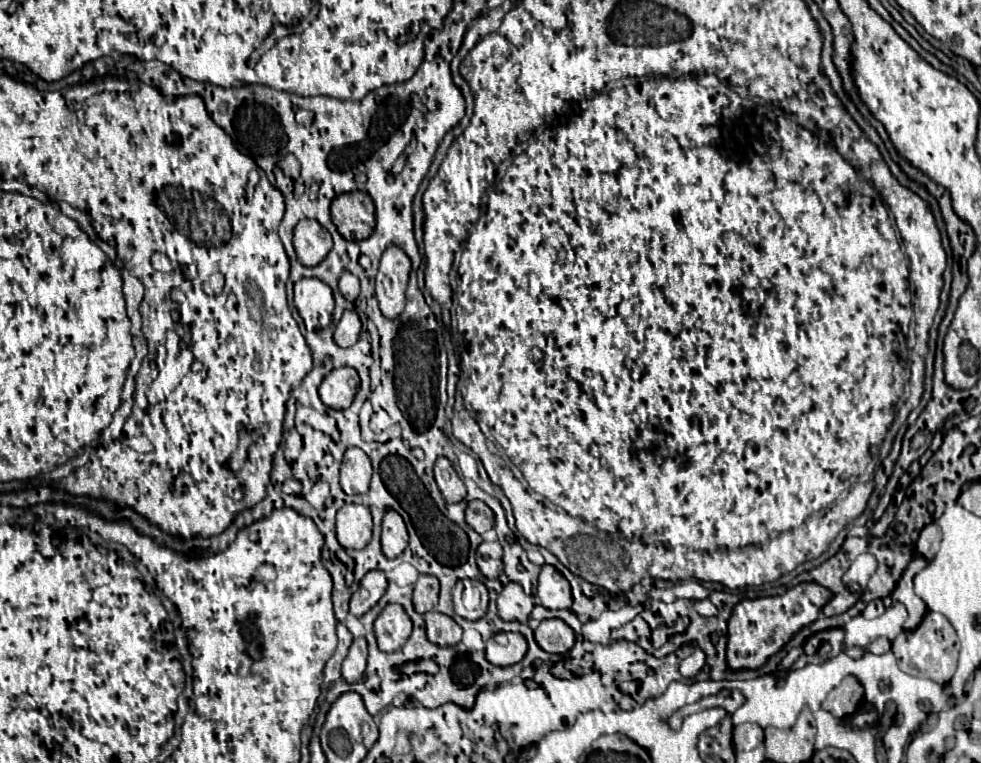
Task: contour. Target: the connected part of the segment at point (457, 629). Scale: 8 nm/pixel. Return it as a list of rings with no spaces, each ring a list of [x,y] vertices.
[[[438,611],[424,613],[428,639],[440,647],[454,647],[462,639],[462,627],[448,615]]]

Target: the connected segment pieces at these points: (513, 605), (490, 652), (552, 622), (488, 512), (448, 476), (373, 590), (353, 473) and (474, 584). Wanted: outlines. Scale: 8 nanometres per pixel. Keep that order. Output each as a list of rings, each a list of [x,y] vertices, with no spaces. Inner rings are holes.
[[[508,583],[498,595],[496,603],[498,603],[498,615],[504,621],[524,621],[530,617],[534,609],[532,597],[526,595],[522,585],[518,583]]]
[[[498,632],[486,641],[486,659],[496,667],[510,667],[524,659],[528,643],[520,633]]]
[[[546,619],[534,629],[536,643],[548,653],[566,653],[576,641],[576,633],[562,619]]]
[[[470,501],[466,507],[466,521],[476,533],[484,533],[494,527],[492,509],[482,501]]]
[[[438,457],[436,459],[436,463],[434,463],[434,477],[436,477],[438,489],[442,491],[442,497],[448,503],[464,501],[466,487],[462,483],[462,479],[458,477],[458,473],[454,471],[450,459],[446,459],[446,457]]]
[[[368,571],[360,581],[360,589],[350,599],[350,613],[362,617],[382,599],[386,589],[388,589],[386,575],[382,571]]]
[[[350,447],[344,453],[344,461],[340,467],[340,485],[346,495],[368,493],[372,477],[372,463],[366,453],[358,447]]]
[[[462,579],[452,589],[452,601],[460,617],[468,621],[482,619],[488,611],[488,589],[478,579]]]

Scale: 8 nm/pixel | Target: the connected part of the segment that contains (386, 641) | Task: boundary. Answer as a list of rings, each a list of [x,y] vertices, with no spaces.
[[[386,605],[374,621],[374,631],[380,651],[398,651],[412,633],[412,621],[402,605]]]

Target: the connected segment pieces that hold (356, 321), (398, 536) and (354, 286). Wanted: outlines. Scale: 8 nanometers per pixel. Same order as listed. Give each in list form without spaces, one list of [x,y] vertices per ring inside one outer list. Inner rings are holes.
[[[344,311],[340,323],[334,329],[334,341],[340,347],[352,347],[362,333],[362,323],[356,311]]]
[[[386,511],[382,521],[382,551],[386,557],[394,559],[404,553],[408,545],[408,531],[404,519],[396,511]]]
[[[344,271],[340,277],[340,293],[344,295],[346,301],[354,301],[360,295],[360,279],[352,275],[350,271]]]

